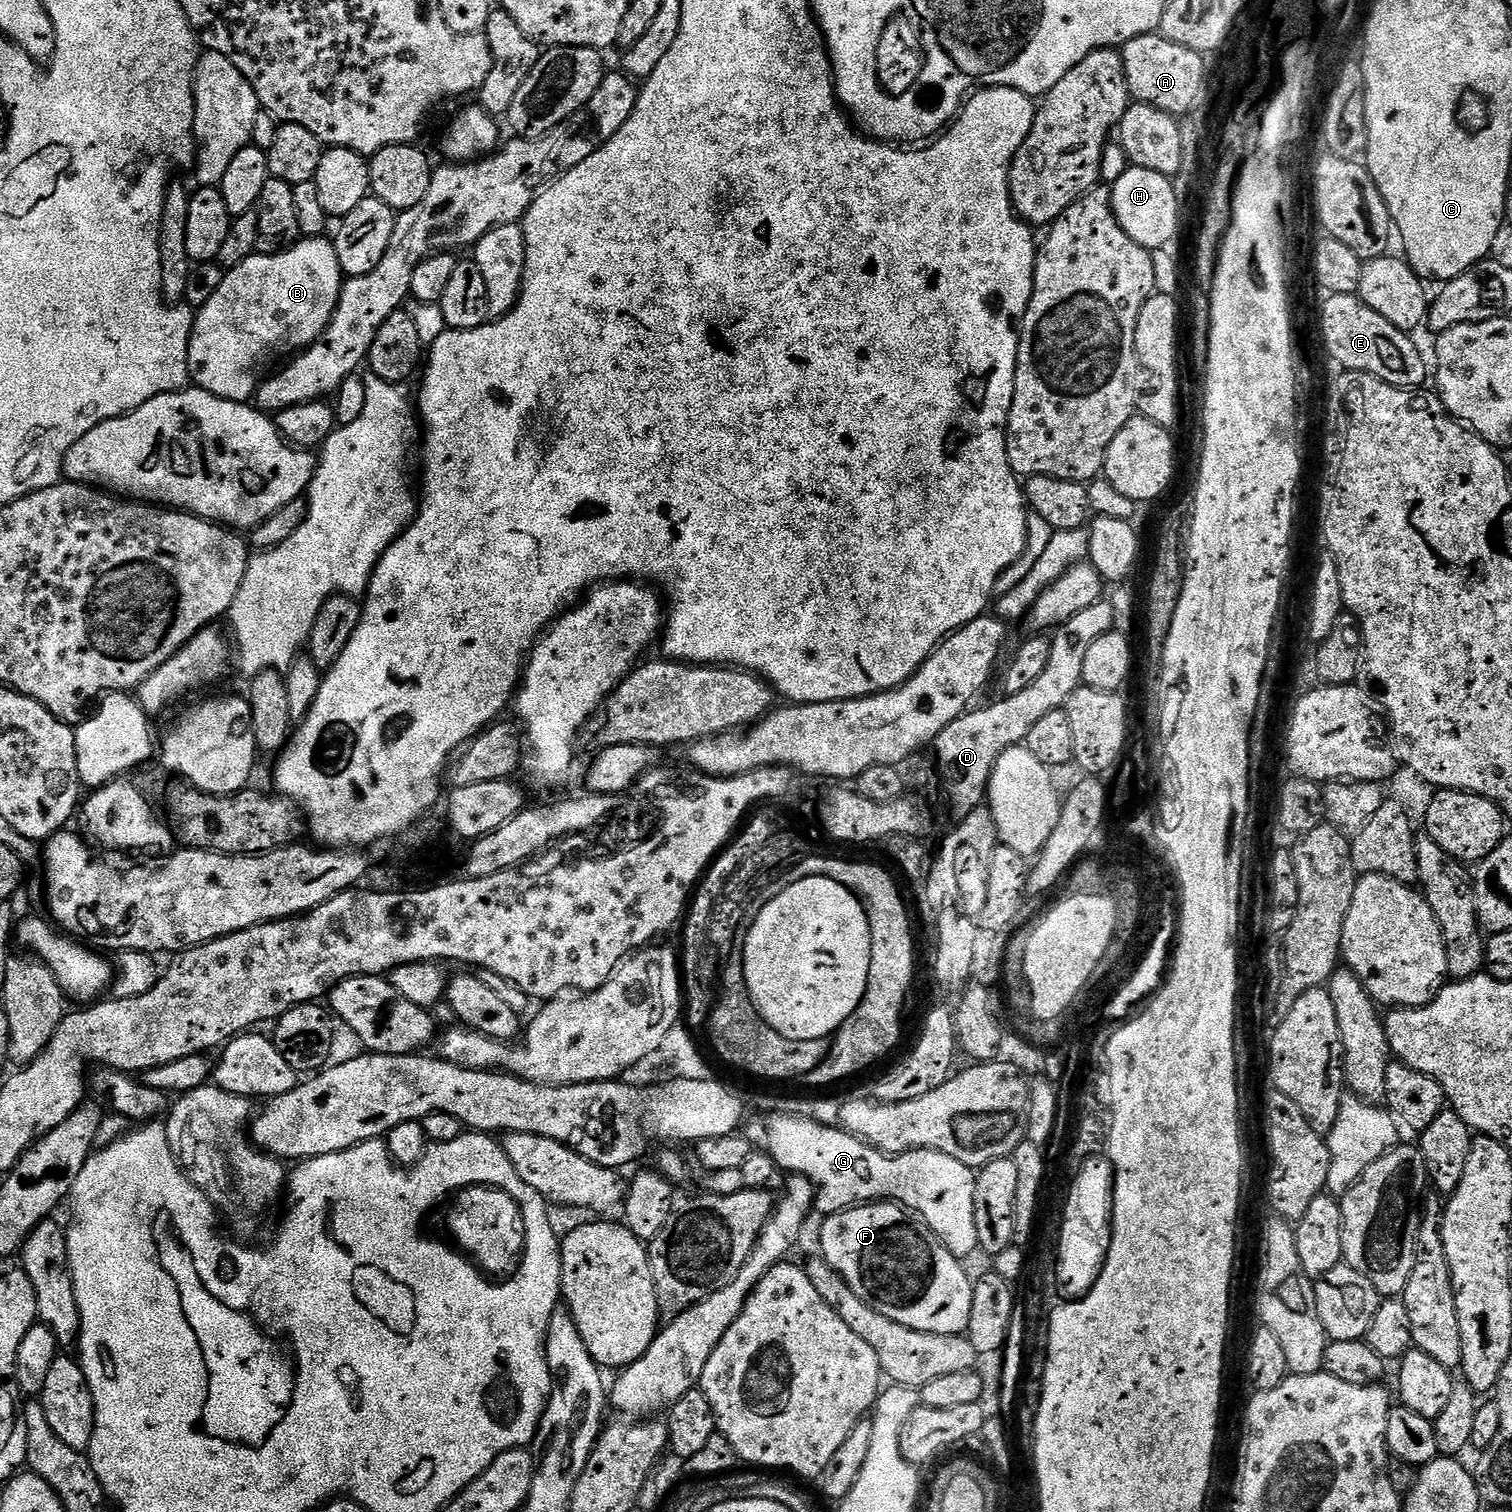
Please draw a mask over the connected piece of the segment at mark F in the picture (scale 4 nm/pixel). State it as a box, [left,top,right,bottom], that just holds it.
[819,1202,973,1336]

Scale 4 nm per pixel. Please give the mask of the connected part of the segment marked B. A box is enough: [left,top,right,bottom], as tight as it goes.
[186,238,345,401]

